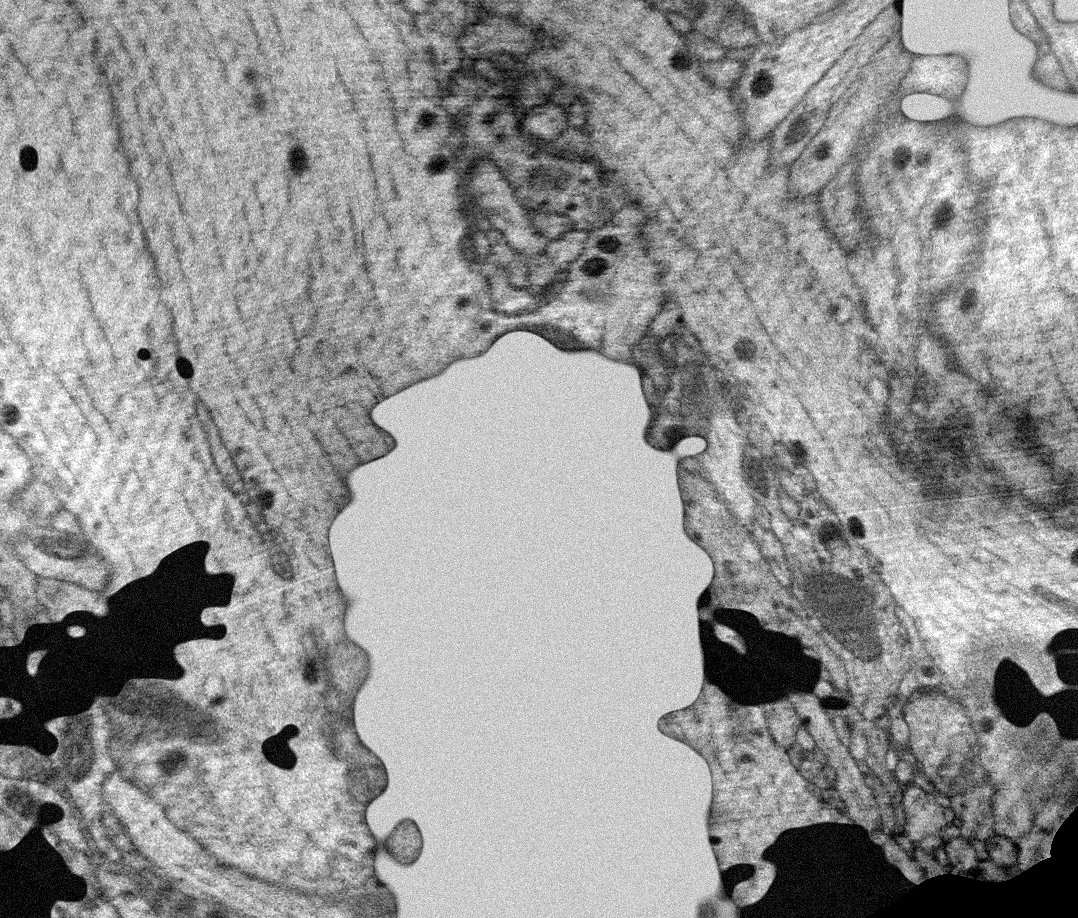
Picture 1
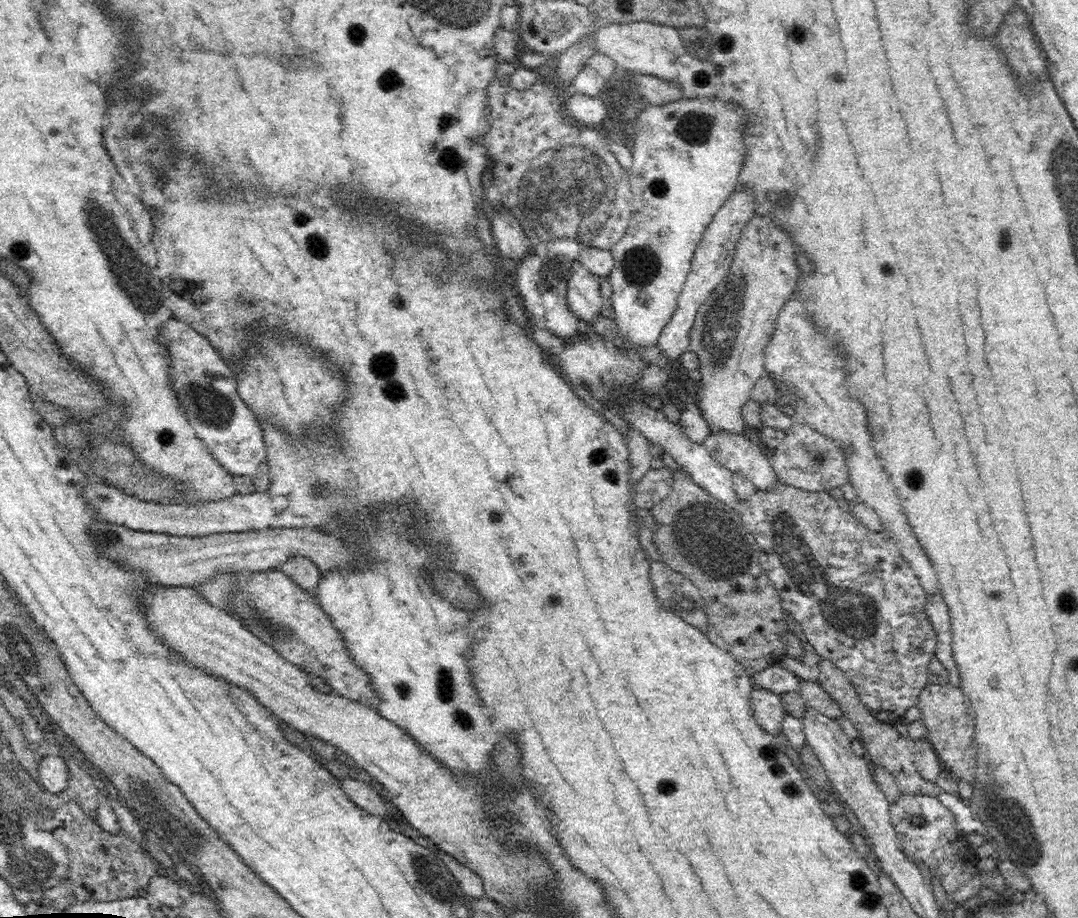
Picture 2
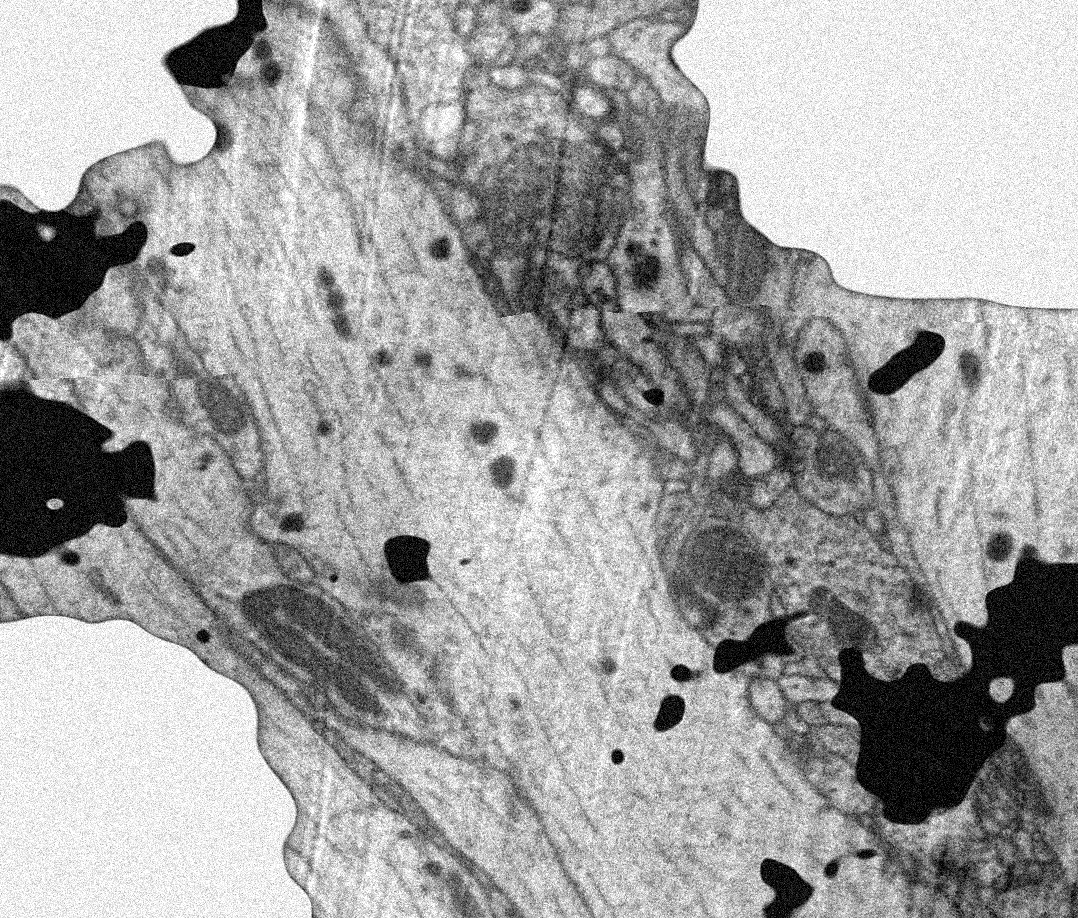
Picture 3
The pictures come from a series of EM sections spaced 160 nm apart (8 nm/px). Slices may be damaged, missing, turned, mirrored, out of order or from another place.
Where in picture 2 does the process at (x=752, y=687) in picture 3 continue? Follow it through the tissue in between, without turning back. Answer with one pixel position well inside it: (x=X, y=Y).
(x=767, y=707)

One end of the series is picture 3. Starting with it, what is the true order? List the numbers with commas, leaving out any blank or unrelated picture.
3, 2, 1

